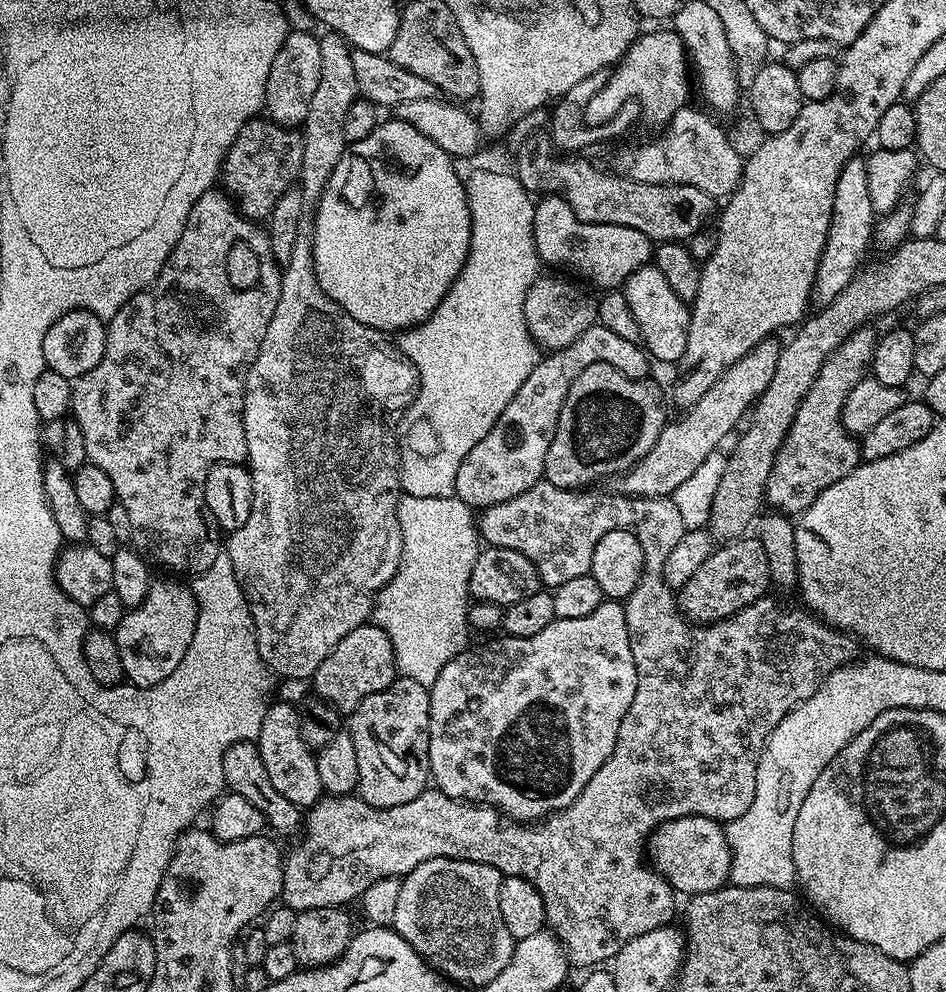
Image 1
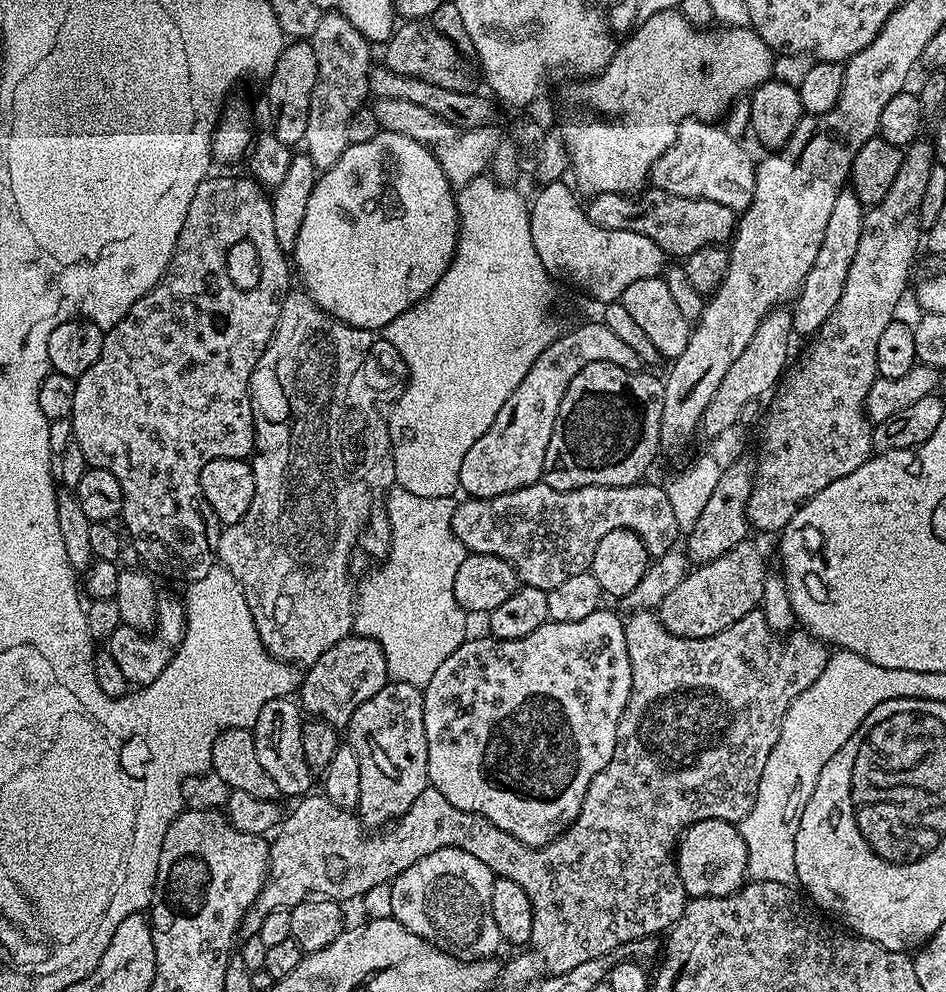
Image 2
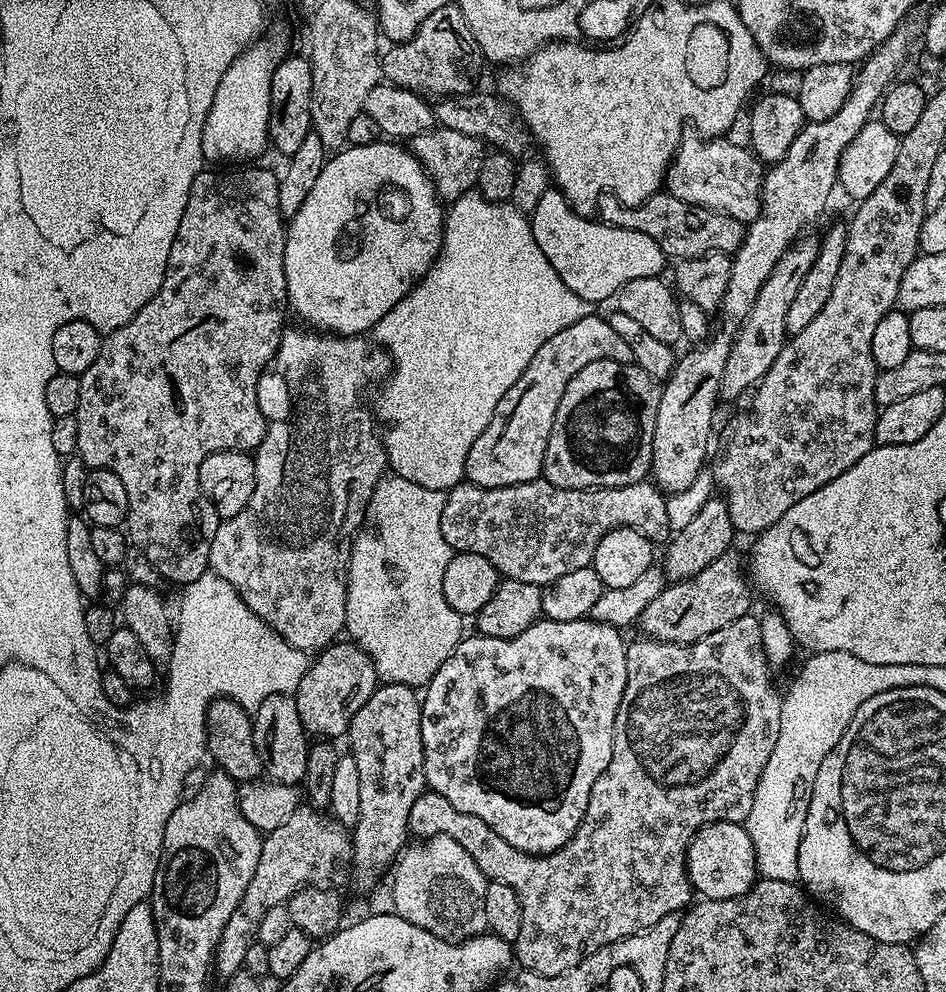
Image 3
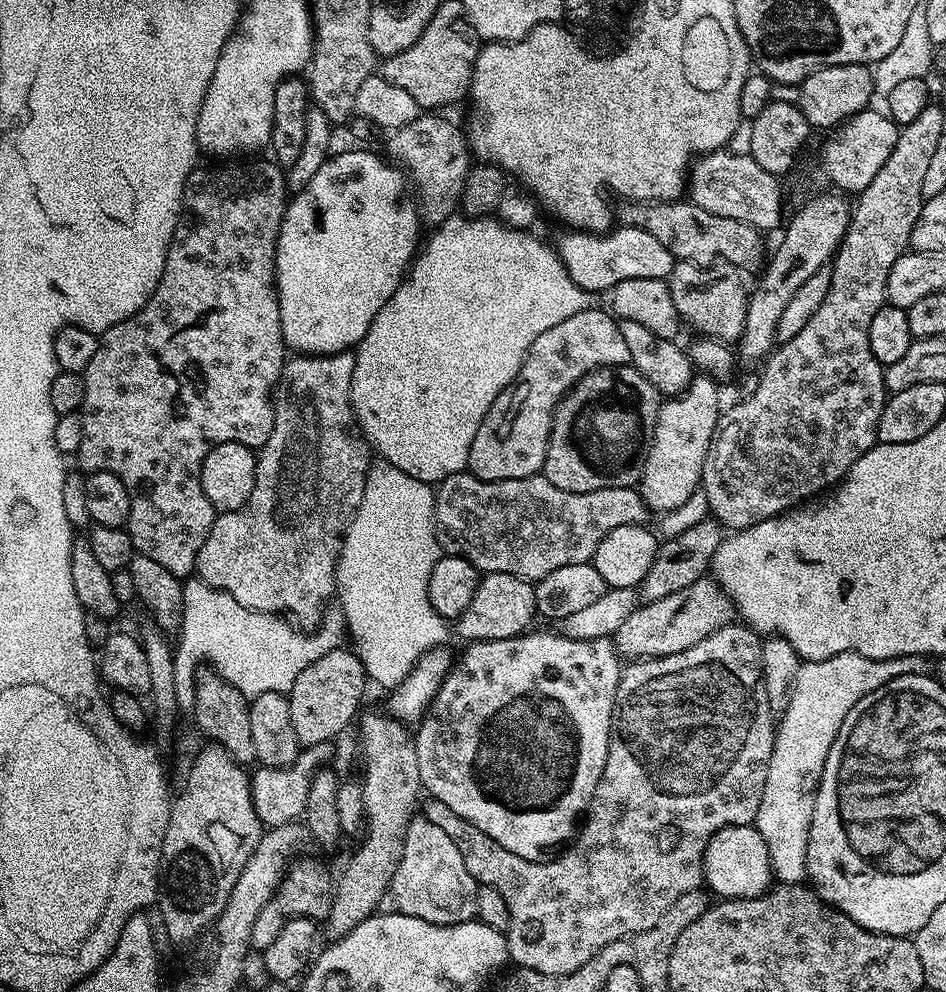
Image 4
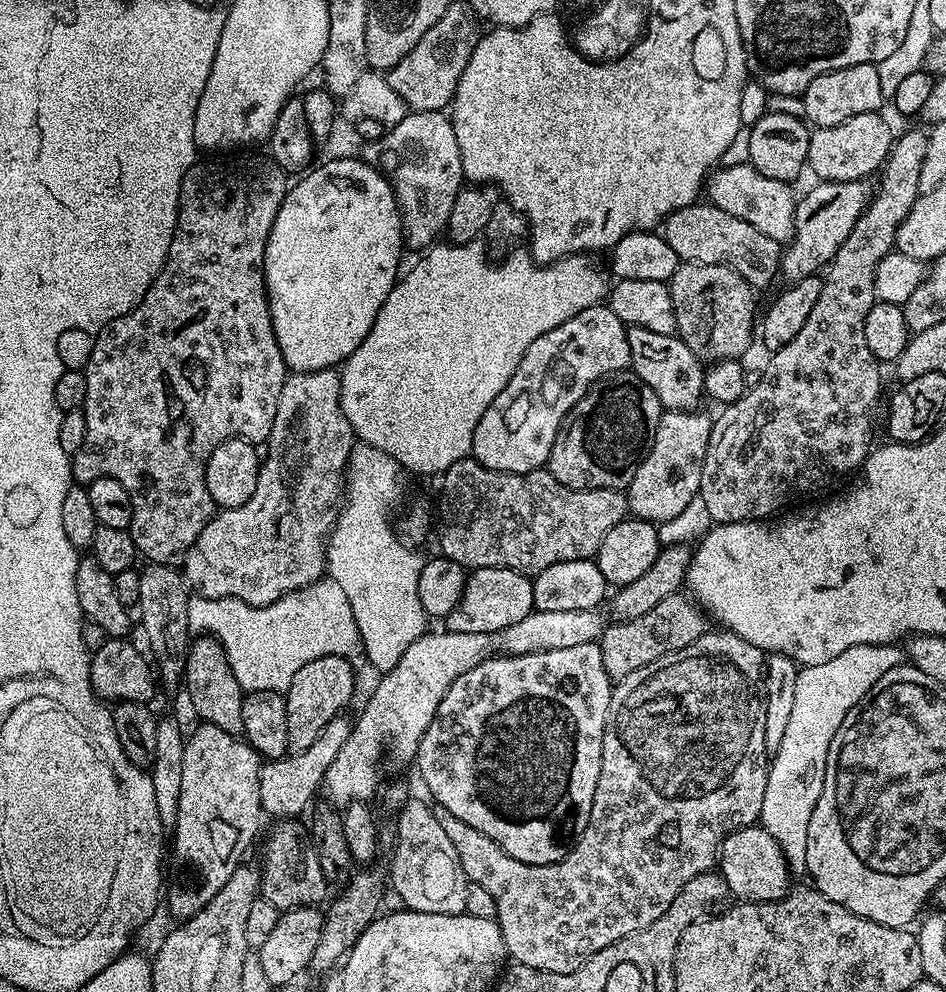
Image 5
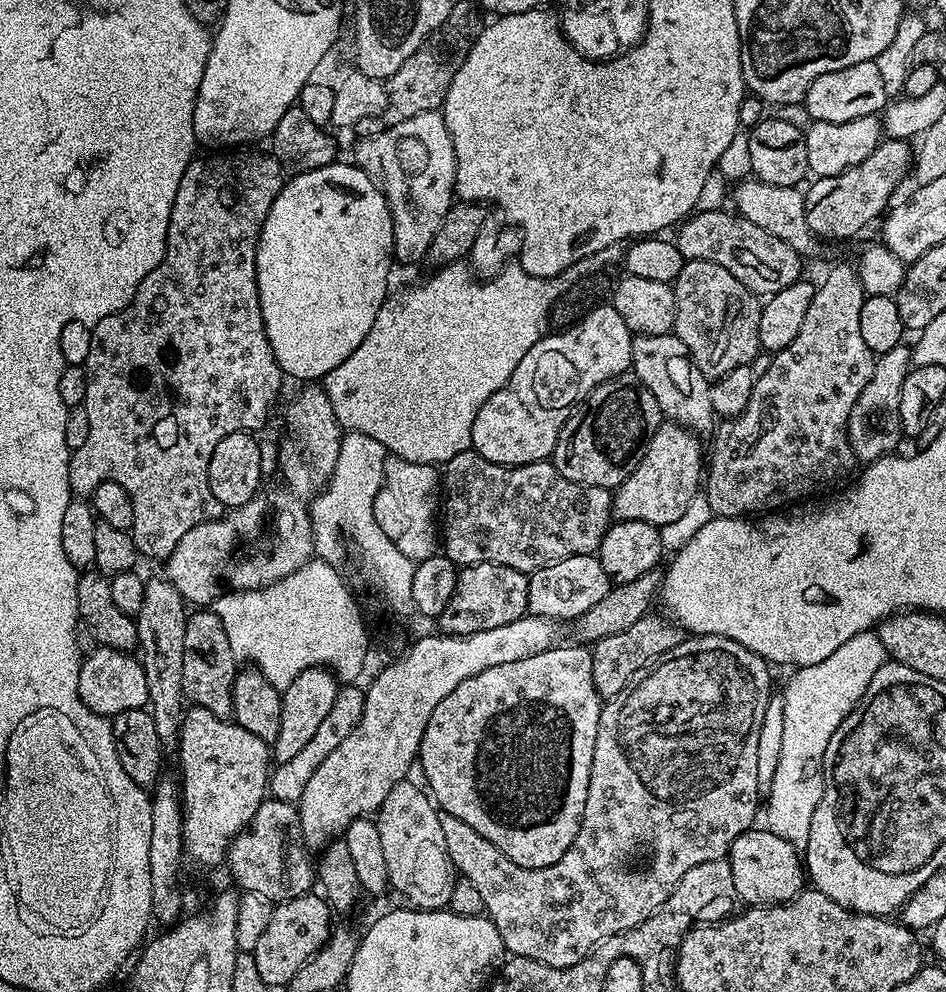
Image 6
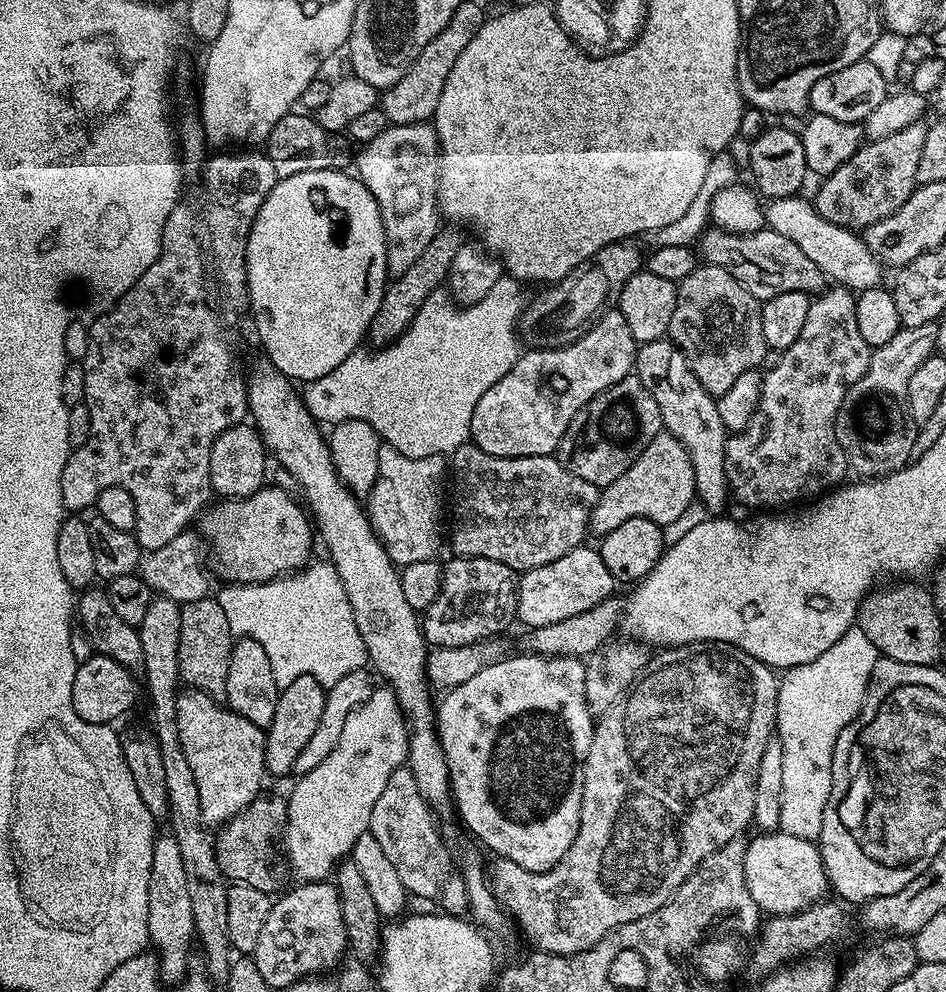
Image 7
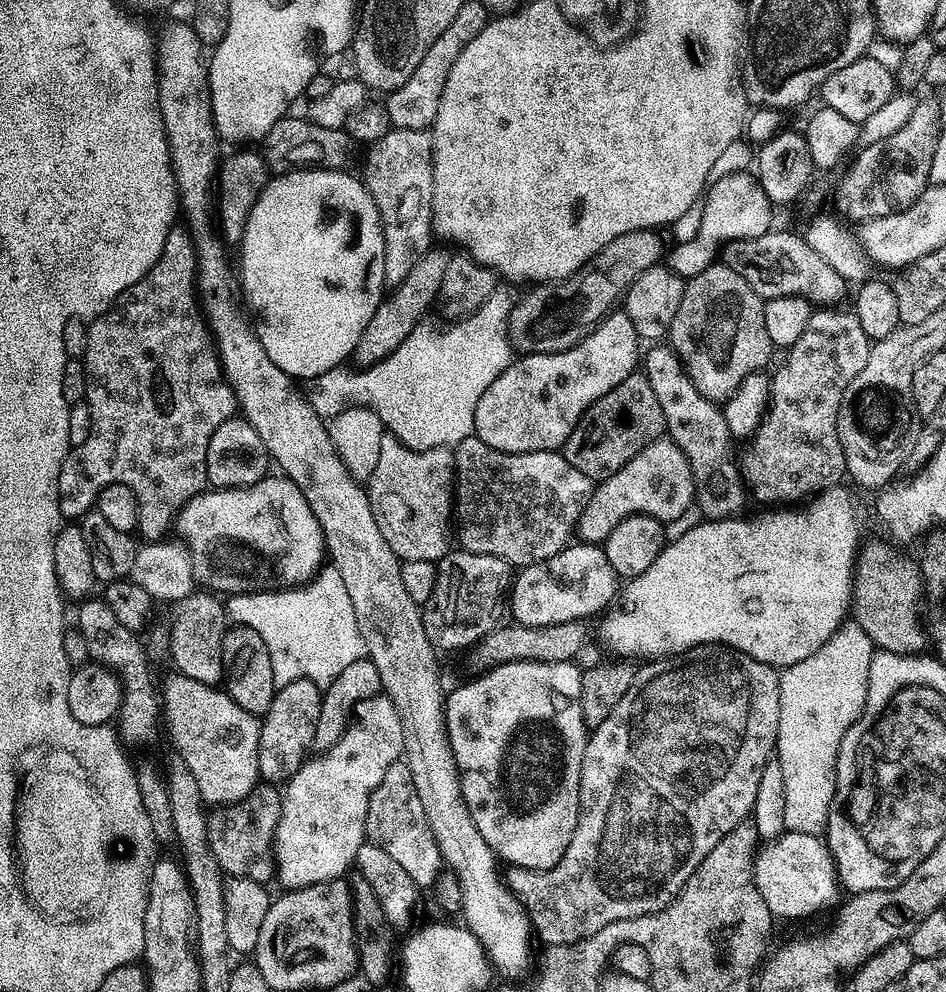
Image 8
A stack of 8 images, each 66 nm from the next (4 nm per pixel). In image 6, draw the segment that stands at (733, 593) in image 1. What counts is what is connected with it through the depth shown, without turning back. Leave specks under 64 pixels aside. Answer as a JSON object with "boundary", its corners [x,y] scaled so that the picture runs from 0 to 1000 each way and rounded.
{"boundary":[[[686,619],[674,623],[670,631],[662,631],[662,635],[645,639],[645,643],[636,643],[632,648],[625,650],[628,692],[635,707],[642,708],[656,701],[673,684],[678,675],[692,669],[709,653],[717,651],[720,644],[721,634],[718,629],[711,627],[705,620]]]}

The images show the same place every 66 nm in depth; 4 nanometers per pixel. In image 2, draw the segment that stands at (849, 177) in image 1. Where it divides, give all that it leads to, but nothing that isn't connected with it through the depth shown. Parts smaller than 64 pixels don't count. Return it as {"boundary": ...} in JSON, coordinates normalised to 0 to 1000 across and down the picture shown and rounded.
{"boundary":[[[893,192],[882,200],[882,209],[877,221],[873,223],[873,236],[869,236],[869,248],[865,248],[860,268],[856,268],[852,280],[846,285],[845,294],[835,306],[837,333],[842,340],[862,339],[873,321],[882,315],[882,308],[886,308],[890,288],[894,286],[894,276],[899,274],[899,264],[903,264],[903,255],[907,252],[907,240],[911,240],[914,213],[914,207],[909,205],[904,193]]]}

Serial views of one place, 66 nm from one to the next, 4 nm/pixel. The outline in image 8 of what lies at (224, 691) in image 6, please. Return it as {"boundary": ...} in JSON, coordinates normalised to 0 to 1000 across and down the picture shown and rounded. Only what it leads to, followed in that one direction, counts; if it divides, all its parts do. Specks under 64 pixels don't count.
{"boundary":[[[204,595],[197,603],[185,606],[182,613],[182,634],[178,641],[182,646],[178,653],[182,656],[185,676],[207,688],[232,691],[237,683],[235,667],[235,643],[239,636],[239,613],[220,595]]]}

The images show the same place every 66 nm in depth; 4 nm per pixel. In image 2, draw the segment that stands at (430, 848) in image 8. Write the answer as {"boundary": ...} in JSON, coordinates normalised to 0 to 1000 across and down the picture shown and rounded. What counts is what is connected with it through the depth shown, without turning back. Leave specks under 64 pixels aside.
{"boundary":[[[481,853],[460,855],[413,888],[413,926],[429,933],[433,942],[442,942],[442,946],[455,949],[483,968],[515,968],[523,965],[524,959],[531,956],[522,921],[518,921],[518,901],[522,898],[523,888],[524,884],[520,882],[518,873],[505,869],[501,861],[493,861],[493,857]]]}

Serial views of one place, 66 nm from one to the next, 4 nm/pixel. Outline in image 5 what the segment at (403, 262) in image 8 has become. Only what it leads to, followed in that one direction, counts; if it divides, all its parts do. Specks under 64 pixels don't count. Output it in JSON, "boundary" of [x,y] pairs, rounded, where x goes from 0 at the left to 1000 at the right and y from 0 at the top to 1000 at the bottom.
{"boundary":[[[438,113],[425,119],[425,123],[413,126],[404,139],[390,141],[384,146],[385,164],[393,166],[403,177],[410,178],[423,209],[427,225],[427,245],[432,251],[451,252],[466,241],[470,233],[480,202],[492,184],[488,171],[488,155],[484,151],[484,139],[480,139],[480,127],[469,113]]]}

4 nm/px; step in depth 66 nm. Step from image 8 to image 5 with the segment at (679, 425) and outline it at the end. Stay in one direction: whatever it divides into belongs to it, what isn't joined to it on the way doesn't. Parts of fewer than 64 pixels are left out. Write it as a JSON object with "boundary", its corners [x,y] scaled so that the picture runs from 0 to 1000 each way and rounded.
{"boundary":[[[664,331],[666,345],[666,371],[673,381],[683,385],[691,397],[696,397],[699,412],[712,415],[729,415],[744,399],[744,371],[742,365],[725,349],[718,338],[691,337],[691,333]]]}

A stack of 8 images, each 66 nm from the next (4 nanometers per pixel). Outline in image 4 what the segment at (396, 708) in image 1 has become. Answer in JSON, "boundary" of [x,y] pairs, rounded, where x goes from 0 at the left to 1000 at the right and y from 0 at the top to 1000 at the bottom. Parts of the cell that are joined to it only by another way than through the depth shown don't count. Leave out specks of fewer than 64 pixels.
{"boundary":[[[405,717],[387,718],[378,726],[381,762],[385,765],[385,783],[383,783],[383,804],[387,813],[383,840],[385,848],[382,849],[381,856],[369,865],[364,880],[354,888],[353,913],[349,913],[349,921],[345,928],[348,944],[346,947],[351,950],[359,948],[366,942],[370,942],[374,933],[399,922],[404,905],[411,902],[414,886],[421,877],[421,869],[425,869],[429,853],[429,837],[437,823],[441,822],[442,807],[446,802],[437,739],[412,720]]]}

